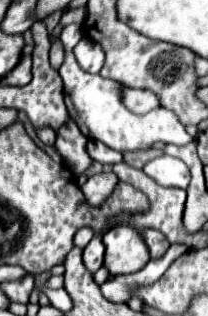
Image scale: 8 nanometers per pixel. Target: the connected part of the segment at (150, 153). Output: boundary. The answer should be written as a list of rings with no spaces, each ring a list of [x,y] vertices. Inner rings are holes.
[[[147,149],[147,151],[131,151],[131,153],[123,153],[125,163],[131,165],[131,167],[135,167],[135,169],[143,169],[147,161],[151,161],[151,159],[159,157],[159,155],[163,155],[161,149]]]

